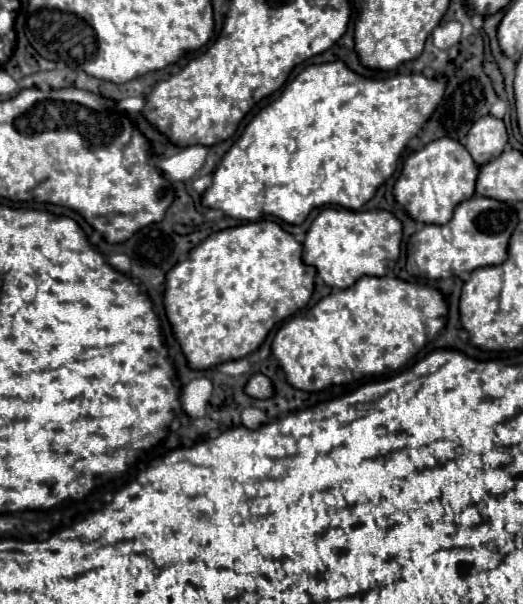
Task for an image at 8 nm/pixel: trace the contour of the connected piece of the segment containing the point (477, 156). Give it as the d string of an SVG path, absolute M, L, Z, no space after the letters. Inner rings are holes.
M483 116L467 132L465 148L477 166L487 164L489 160L497 158L505 146L507 146L507 130L505 130L503 120L499 118Z

